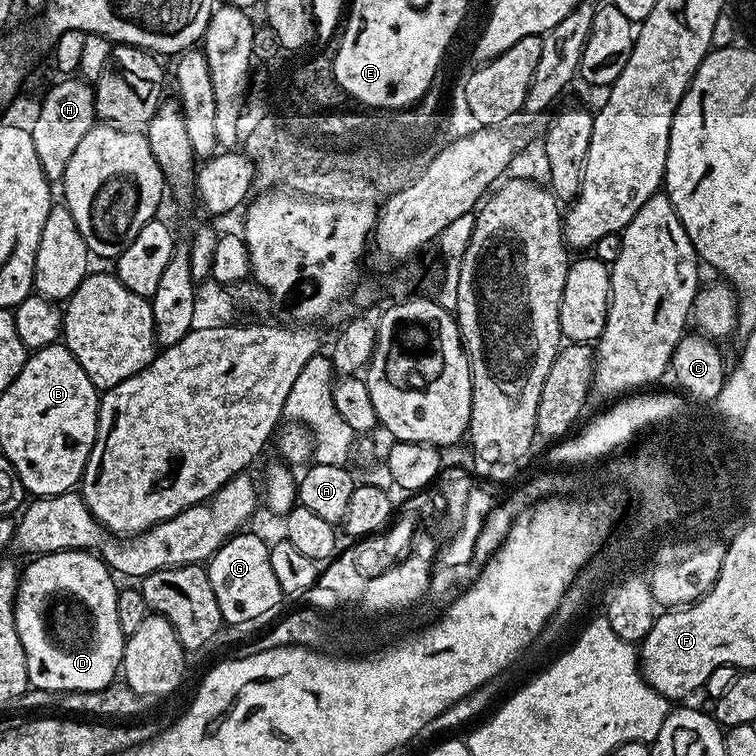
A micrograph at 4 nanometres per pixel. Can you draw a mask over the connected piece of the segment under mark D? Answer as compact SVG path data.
M73 550L71 552L45 552L29 559L25 568L20 572L20 584L16 588L16 598L12 609L14 610L14 622L18 630L18 638L22 642L22 650L26 654L26 670L28 671L28 683L33 689L42 691L56 691L63 694L100 691L112 681L117 679L124 662L124 642L126 637L122 634L122 626L118 626L118 602L116 593L118 584L115 584L113 573L99 555L88 550Z

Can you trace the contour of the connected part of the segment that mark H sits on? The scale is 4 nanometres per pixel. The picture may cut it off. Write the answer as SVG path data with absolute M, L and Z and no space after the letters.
M60 78L45 94L36 117L30 123L30 131L34 138L34 151L38 153L38 162L42 162L42 170L50 182L63 181L74 149L96 123L96 94L89 81L83 78Z

